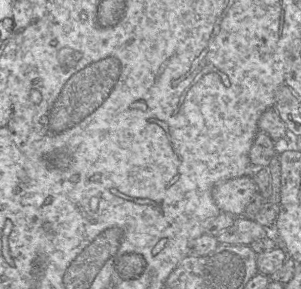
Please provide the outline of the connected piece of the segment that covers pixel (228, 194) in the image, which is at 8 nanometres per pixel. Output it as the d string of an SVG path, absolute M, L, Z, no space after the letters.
M243 175L217 184L212 195L221 212L240 217L256 192L257 185L253 177Z

